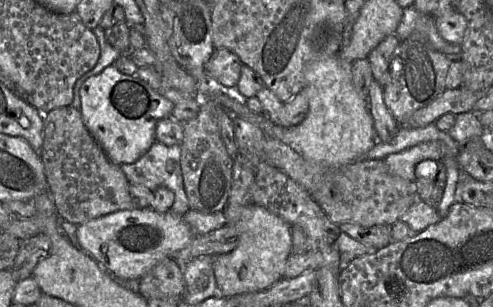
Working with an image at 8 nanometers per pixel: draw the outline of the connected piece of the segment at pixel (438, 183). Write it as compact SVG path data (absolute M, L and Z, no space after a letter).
M425 160L417 165L416 170L417 197L430 206L438 205L446 187L446 166L433 160Z

